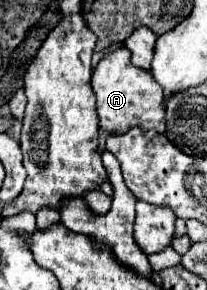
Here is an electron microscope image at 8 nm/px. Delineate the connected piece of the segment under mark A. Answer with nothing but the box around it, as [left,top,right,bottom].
[92,46,164,134]

